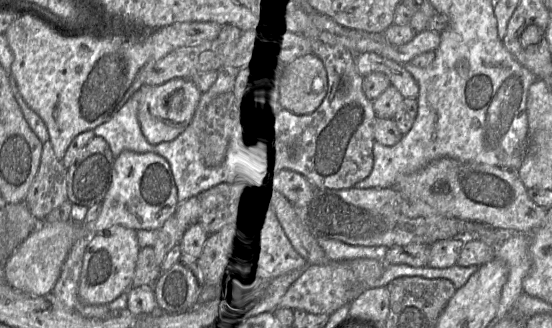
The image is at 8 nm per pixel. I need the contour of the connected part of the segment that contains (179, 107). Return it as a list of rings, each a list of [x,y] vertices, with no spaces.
[[[174,78],[158,86],[143,84],[138,106],[141,131],[150,144],[170,142],[178,137],[191,123],[201,92],[190,79]]]

